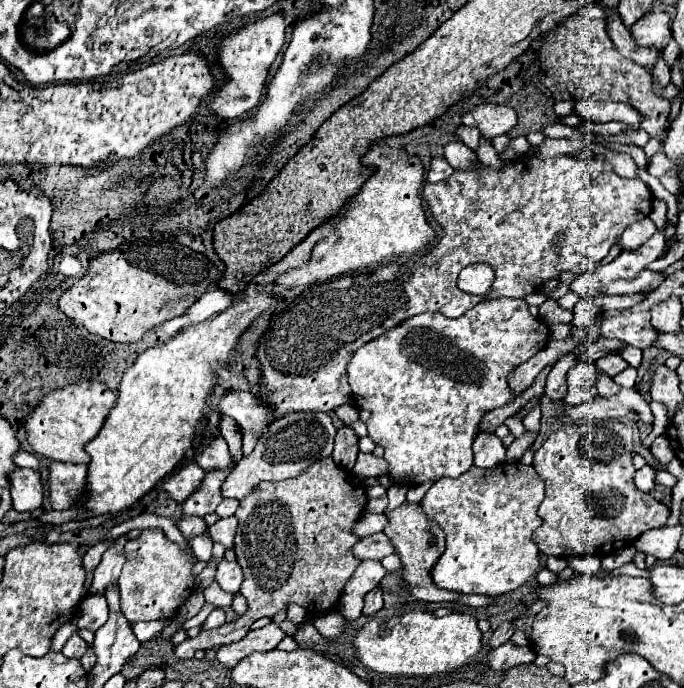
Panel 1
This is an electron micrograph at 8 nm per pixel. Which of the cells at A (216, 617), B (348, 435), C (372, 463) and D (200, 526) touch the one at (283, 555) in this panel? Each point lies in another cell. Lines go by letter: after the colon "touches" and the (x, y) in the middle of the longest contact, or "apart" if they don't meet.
A: touches (215, 627)
B: touches (339, 464)
C: touches (357, 475)
D: apart

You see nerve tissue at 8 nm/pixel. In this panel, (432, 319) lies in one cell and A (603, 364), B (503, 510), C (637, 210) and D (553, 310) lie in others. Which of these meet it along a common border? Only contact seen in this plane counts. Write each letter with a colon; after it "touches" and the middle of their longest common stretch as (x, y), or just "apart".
A: apart
B: touches (452, 476)
C: touches (391, 329)
D: touches (544, 321)

